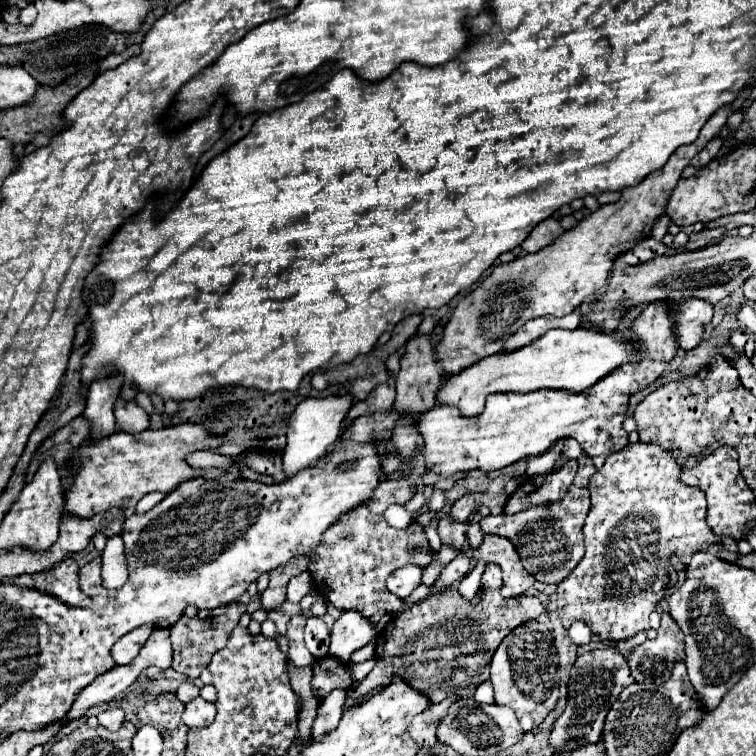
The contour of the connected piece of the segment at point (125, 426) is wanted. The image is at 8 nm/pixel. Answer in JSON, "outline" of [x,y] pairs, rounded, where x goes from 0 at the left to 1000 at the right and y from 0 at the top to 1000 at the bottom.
{"outline":[[[155,529],[152,532],[152,553],[157,569],[184,574],[197,566],[197,548],[179,529]]]}

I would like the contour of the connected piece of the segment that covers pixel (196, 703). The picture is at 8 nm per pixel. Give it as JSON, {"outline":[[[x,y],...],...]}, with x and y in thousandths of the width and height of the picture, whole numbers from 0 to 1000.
{"outline":[[[261,921],[245,934],[242,958],[250,963],[271,963],[284,952],[284,944],[287,944],[284,934],[279,929],[271,929],[266,921]]]}

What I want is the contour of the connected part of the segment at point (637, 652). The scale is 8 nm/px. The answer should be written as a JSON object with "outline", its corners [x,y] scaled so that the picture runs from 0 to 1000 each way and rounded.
{"outline":[[[877,812],[869,844],[856,847],[829,868],[835,892],[840,892],[840,899],[848,905],[882,902],[890,881],[901,873],[906,873],[906,841],[885,812]]]}

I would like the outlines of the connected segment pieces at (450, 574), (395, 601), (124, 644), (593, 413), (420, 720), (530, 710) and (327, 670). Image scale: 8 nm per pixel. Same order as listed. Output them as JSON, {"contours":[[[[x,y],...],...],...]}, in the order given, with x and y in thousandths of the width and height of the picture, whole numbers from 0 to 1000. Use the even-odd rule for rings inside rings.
{"contours":[[[[607,733],[597,746],[591,746],[578,767],[575,767],[575,778],[578,780],[589,779],[594,774],[610,767],[615,759],[620,757],[620,735]]],[[[512,632],[501,638],[501,643],[485,664],[448,683],[446,690],[440,690],[435,701],[427,706],[425,720],[417,725],[417,730],[411,730],[411,743],[406,754],[414,762],[425,788],[430,788],[443,804],[475,807],[485,817],[504,810],[530,807],[533,794],[507,776],[512,762],[520,754],[538,746],[565,749],[570,745],[573,734],[557,696],[541,696],[536,701],[517,698],[509,690],[507,677],[517,667],[541,664],[549,656],[549,651],[549,640],[541,640],[538,635]]],[[[189,825],[179,833],[173,833],[171,839],[165,839],[152,854],[149,854],[149,873],[155,878],[171,878],[181,865],[184,860],[189,857],[189,852],[194,849],[197,839],[202,833],[202,825]]],[[[882,399],[858,402],[856,410],[840,423],[832,442],[845,447],[835,455],[843,458],[843,471],[848,476],[840,481],[824,481],[819,492],[808,492],[808,497],[792,503],[782,519],[771,519],[766,524],[724,516],[700,521],[649,521],[642,542],[626,553],[612,550],[602,537],[591,534],[578,534],[575,540],[554,548],[549,566],[560,577],[562,619],[583,627],[586,632],[623,622],[647,627],[684,608],[718,601],[742,579],[761,579],[784,606],[784,614],[792,622],[806,601],[819,598],[832,587],[829,571],[824,569],[832,521],[864,508],[898,463],[890,418]]],[[[597,918],[597,921],[591,921],[586,929],[573,931],[570,937],[565,937],[565,939],[557,942],[554,947],[549,947],[546,955],[544,955],[544,963],[541,963],[544,976],[549,976],[554,987],[560,987],[560,984],[575,984],[575,981],[578,981],[575,966],[578,966],[581,955],[589,950],[594,934],[597,934],[599,929],[604,929],[604,926],[607,926],[607,921]]],[[[705,820],[681,831],[655,860],[649,873],[649,894],[655,910],[655,929],[684,942],[694,968],[708,966],[739,926],[739,868],[731,852],[729,833]]],[[[430,868],[430,870],[417,873],[414,899],[411,899],[414,921],[419,921],[419,910],[454,910],[454,913],[462,913],[466,905],[467,899],[456,876],[446,873],[440,868]]]]}

